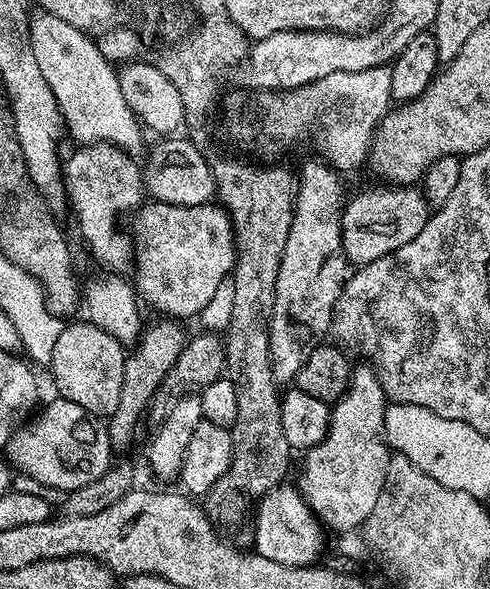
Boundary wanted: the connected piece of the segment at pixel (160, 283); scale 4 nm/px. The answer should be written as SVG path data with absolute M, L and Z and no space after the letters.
M155 201L144 204L134 217L133 245L136 253L133 257L133 285L138 296L146 304L148 301L159 315L166 315L171 319L198 318L205 303L213 299L213 291L217 291L217 287L221 287L221 283L232 276L235 267L235 226L231 224L230 213L218 203L170 205L164 201Z

